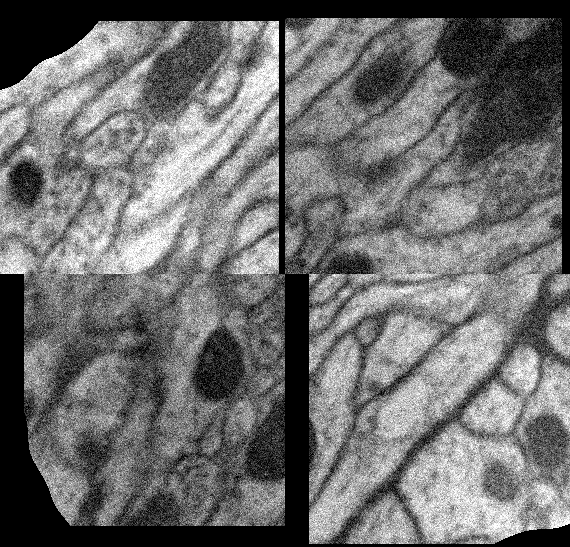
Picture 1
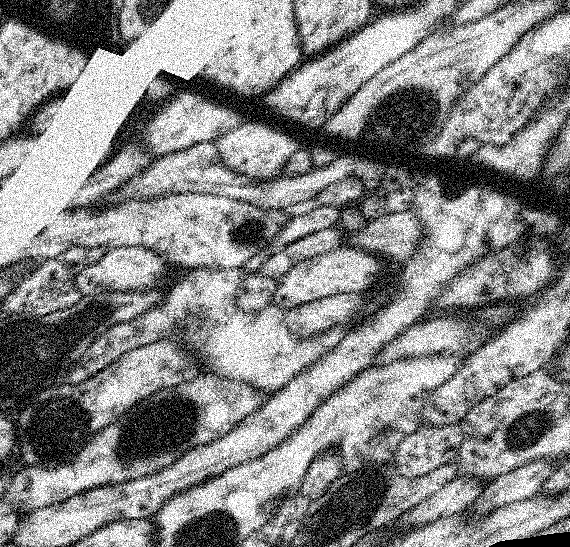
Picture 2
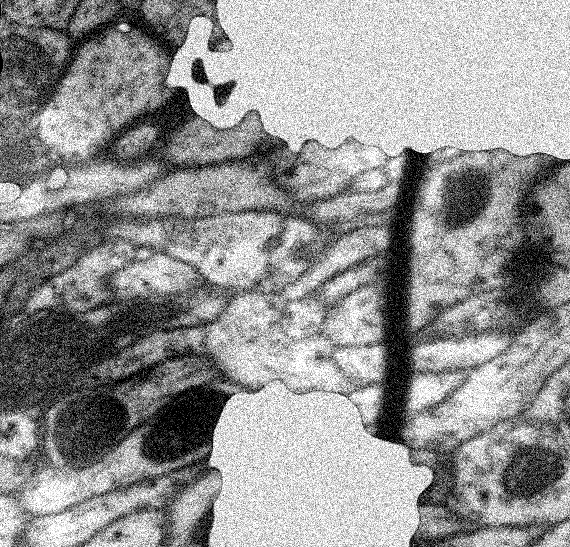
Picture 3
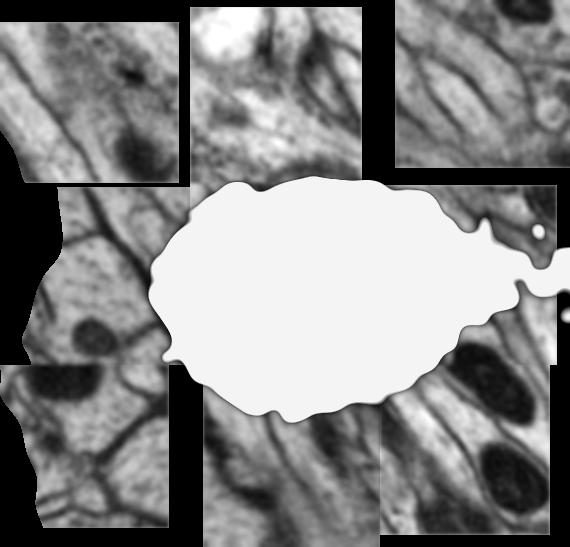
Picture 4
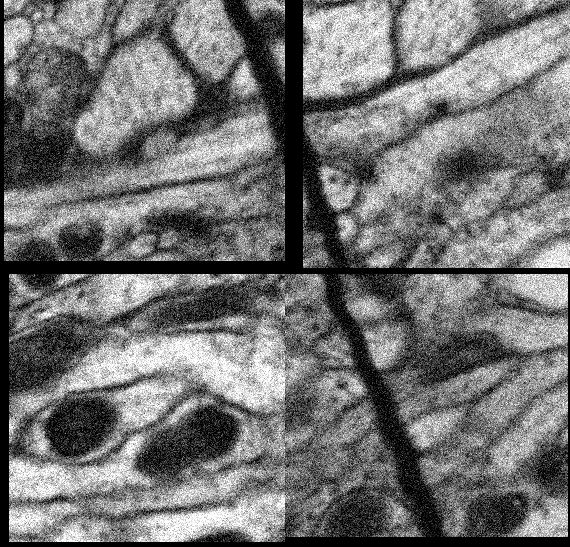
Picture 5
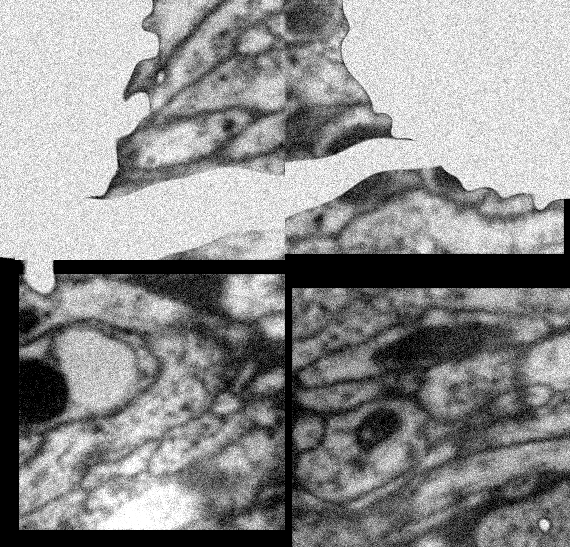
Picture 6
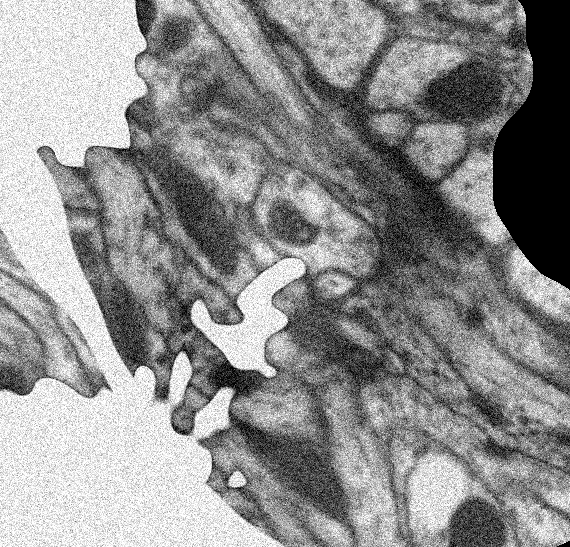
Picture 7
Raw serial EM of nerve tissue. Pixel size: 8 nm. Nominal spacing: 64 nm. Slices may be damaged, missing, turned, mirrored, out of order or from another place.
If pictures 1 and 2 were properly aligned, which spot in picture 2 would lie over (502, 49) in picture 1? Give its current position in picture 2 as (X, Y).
(27, 415)

